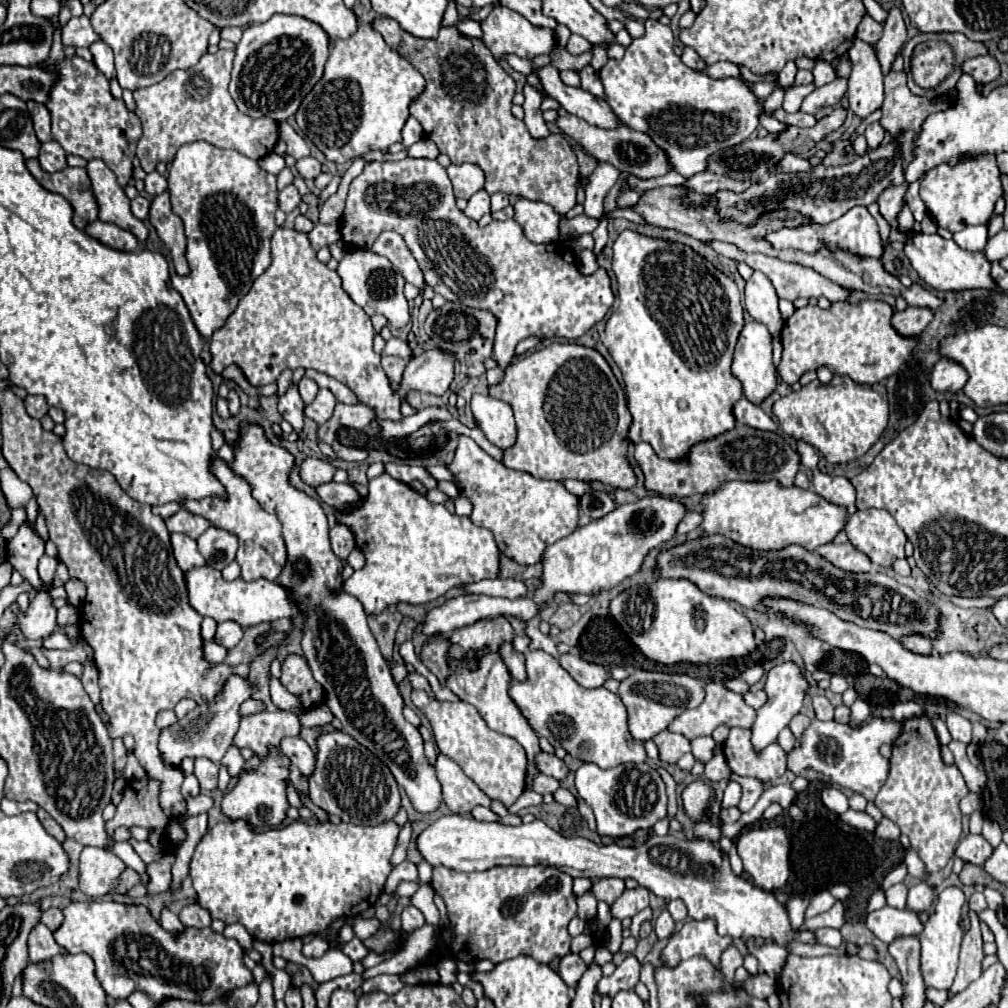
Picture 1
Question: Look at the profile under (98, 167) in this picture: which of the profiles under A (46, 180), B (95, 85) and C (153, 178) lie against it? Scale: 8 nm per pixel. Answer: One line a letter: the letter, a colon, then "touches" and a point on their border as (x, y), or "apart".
A: touches (92, 192)
B: touches (109, 168)
C: apart

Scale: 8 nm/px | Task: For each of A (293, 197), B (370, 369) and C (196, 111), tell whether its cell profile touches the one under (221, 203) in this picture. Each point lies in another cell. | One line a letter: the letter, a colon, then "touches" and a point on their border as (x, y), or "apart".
A: touches (277, 200)
B: touches (249, 287)
C: touches (215, 146)

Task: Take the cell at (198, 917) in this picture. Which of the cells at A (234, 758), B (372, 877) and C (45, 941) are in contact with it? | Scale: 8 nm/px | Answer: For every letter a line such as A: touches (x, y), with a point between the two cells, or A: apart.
A: apart
B: touches (206, 909)
C: apart

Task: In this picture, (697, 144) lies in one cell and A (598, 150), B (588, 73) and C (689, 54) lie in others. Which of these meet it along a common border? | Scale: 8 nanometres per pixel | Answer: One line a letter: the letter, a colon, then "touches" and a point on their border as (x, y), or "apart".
A: touches (652, 139)
B: touches (602, 86)
C: touches (688, 66)

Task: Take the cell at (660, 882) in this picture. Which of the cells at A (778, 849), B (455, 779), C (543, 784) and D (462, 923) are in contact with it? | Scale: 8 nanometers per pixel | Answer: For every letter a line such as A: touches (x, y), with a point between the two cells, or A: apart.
A: touches (757, 885)
B: touches (460, 813)
C: apart
D: touches (505, 865)

